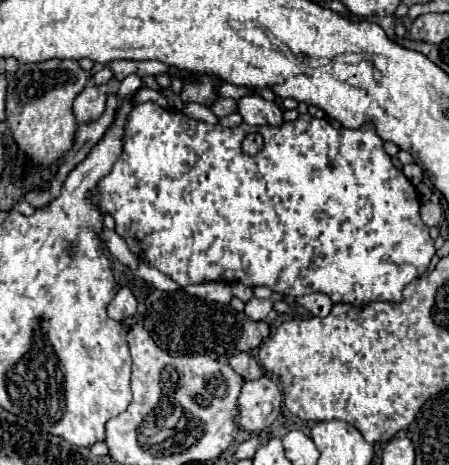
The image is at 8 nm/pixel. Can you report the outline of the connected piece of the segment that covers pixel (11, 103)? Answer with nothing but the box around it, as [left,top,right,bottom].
[6,60,88,164]

